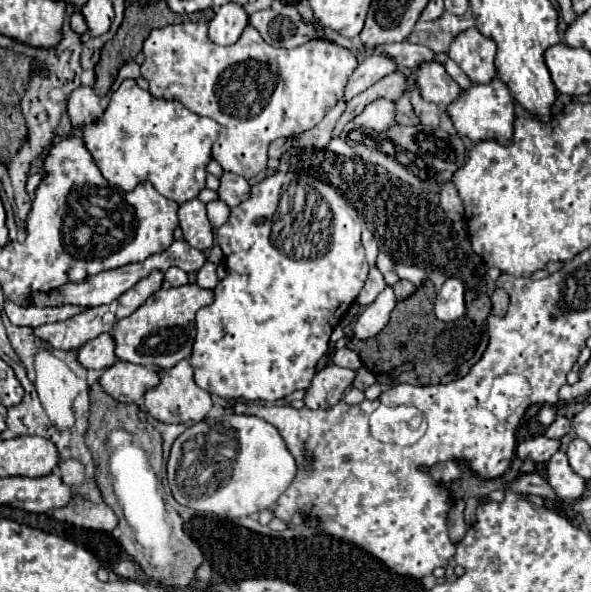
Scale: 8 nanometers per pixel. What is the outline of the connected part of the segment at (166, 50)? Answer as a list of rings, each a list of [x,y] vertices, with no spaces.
[[[182,22],[152,30],[144,42],[144,54],[146,60],[142,64],[142,78],[150,82],[152,96],[180,100],[192,112],[216,120],[222,130],[212,146],[212,158],[218,160],[226,172],[234,172],[246,180],[266,168],[266,152],[270,142],[276,138],[294,138],[314,128],[326,112],[336,106],[350,74],[358,66],[350,50],[330,40],[314,38],[298,48],[274,48],[266,44],[252,26],[244,28],[236,44],[218,46],[208,38],[204,22]]]

